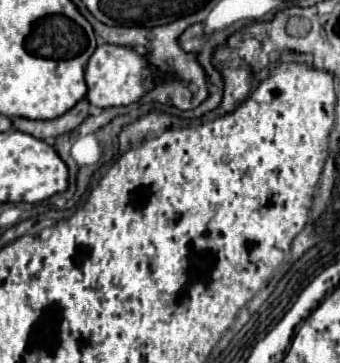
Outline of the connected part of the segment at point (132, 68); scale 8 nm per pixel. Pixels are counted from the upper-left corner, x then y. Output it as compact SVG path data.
M101 43L93 57L87 61L85 67L85 79L87 79L87 99L95 107L121 107L121 105L131 105L137 103L141 97L145 97L151 89L161 85L165 79L173 79L173 73L163 73L157 65L153 65L145 55L139 55L131 47L123 45L111 45L111 43Z

